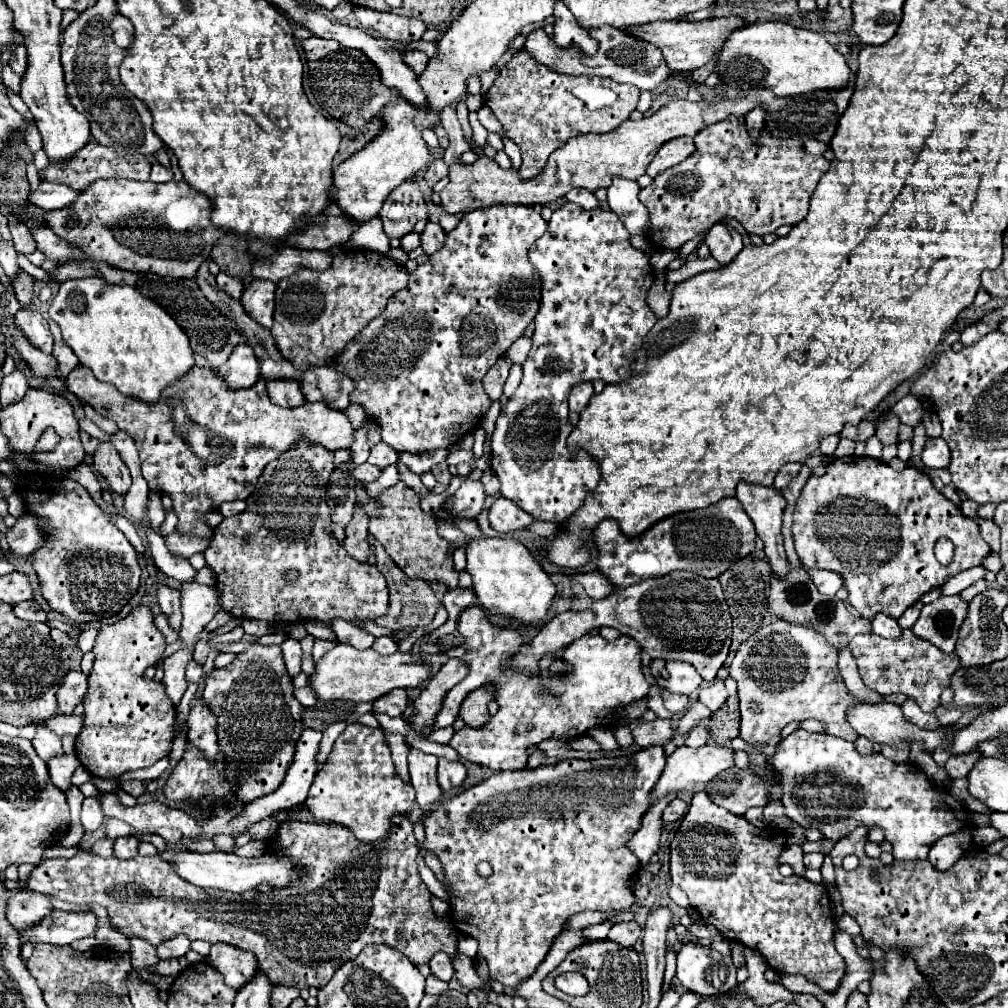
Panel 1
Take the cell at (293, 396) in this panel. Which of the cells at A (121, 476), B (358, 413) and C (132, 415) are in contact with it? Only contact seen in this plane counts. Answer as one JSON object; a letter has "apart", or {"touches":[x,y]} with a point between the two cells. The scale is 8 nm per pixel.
{"A":"apart","B":"apart","C":{"touches":[276,403]}}

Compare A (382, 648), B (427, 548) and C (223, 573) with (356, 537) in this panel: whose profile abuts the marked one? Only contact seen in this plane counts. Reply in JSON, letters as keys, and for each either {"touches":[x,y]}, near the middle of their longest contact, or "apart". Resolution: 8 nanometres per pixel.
{"A":"apart","B":{"touches":[367,528]},"C":{"touches":[351,555]}}

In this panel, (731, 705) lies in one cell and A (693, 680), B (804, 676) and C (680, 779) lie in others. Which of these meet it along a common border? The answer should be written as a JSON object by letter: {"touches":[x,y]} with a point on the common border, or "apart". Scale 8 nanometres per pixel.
{"A":"apart","B":{"touches":[739,714]},"C":{"touches":[719,743]}}

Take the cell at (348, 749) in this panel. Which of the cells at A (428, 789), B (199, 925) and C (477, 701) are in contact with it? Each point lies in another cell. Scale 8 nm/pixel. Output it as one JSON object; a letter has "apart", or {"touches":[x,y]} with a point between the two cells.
{"A":{"touches":[413,790]},"B":{"touches":[361,840]},"C":"apart"}

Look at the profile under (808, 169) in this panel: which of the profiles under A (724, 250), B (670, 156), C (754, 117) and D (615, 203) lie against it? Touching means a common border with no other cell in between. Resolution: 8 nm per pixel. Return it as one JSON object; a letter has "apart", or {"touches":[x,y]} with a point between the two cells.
{"A":{"touches":[718,222]},"B":{"touches":[680,162]},"C":{"touches":[749,133]},"D":{"touches":[646,209]}}

